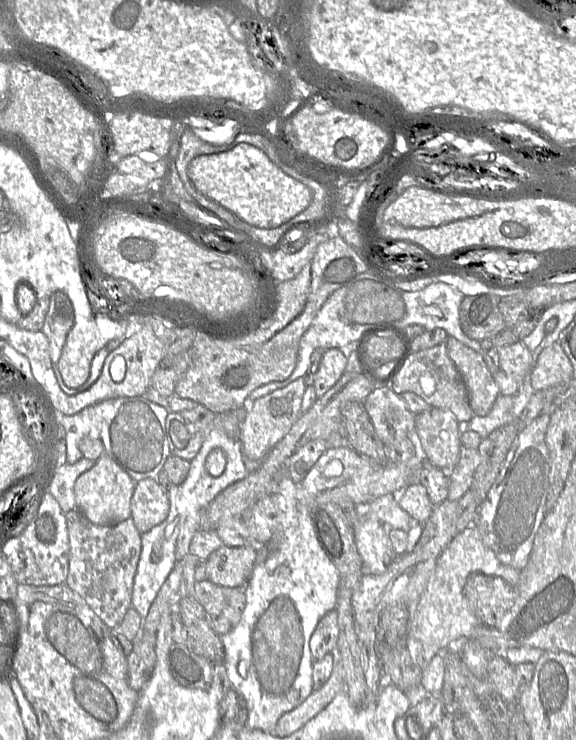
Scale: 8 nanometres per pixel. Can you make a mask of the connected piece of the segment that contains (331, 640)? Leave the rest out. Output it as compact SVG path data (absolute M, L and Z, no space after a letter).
M331 610L320 619L311 635L309 647L312 658L319 660L337 648L338 635L338 615L335 610Z

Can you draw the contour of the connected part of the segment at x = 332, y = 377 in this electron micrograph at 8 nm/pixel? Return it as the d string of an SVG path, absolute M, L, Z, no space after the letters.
M339 348L325 351L314 381L318 399L337 383L343 375L347 363L348 358Z

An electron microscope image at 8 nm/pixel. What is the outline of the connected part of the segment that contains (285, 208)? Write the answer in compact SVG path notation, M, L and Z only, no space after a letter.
M239 143L224 152L196 156L188 165L188 175L199 192L258 228L277 228L306 210L312 201L309 187L285 174L264 151L248 143Z

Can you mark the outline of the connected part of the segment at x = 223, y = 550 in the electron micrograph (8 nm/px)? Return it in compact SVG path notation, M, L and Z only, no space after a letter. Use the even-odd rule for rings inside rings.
M222 545L206 559L206 575L211 582L226 587L242 587L250 578L256 561L256 547Z

